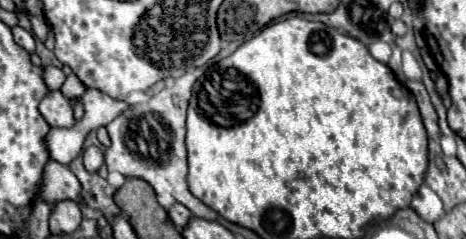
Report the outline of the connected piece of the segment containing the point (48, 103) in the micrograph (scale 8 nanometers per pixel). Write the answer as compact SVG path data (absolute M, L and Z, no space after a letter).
M52 90L44 96L44 100L38 106L40 114L44 116L44 120L50 126L74 126L74 114L72 114L72 106L68 102L68 98L60 92L60 90Z

